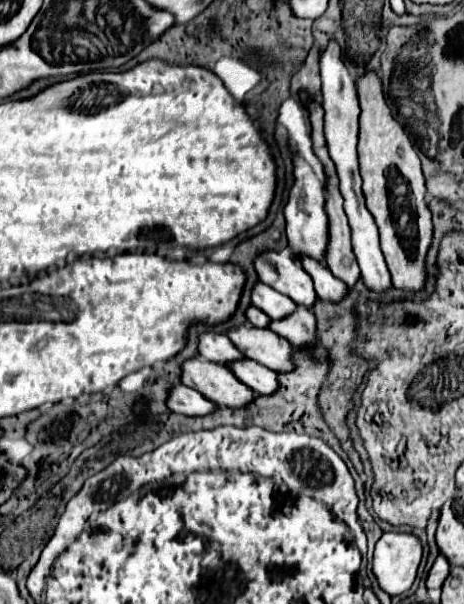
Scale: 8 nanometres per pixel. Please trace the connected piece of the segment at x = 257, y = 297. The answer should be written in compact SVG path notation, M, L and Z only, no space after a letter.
M257 281L251 289L251 303L267 313L271 319L283 319L297 309L297 305L287 295L271 289L261 281Z

